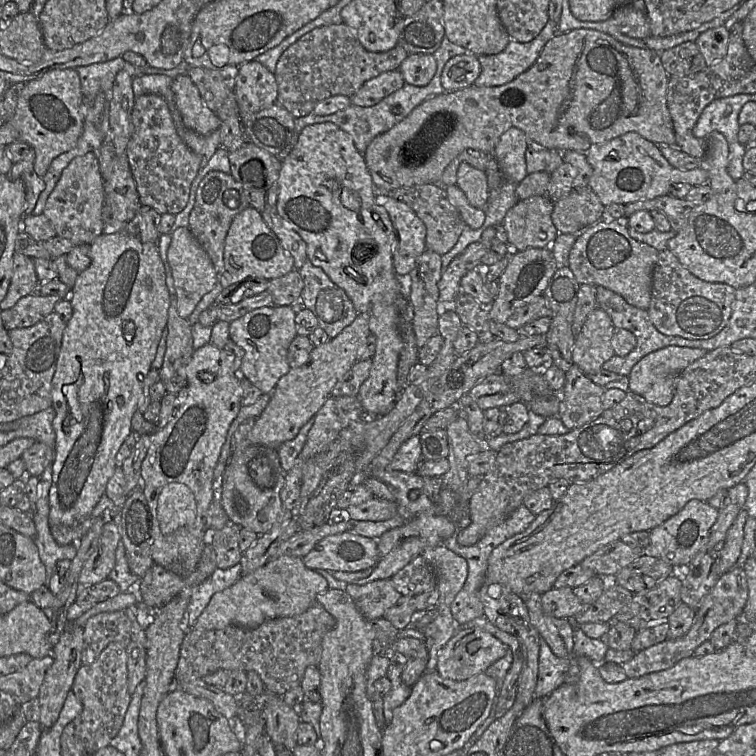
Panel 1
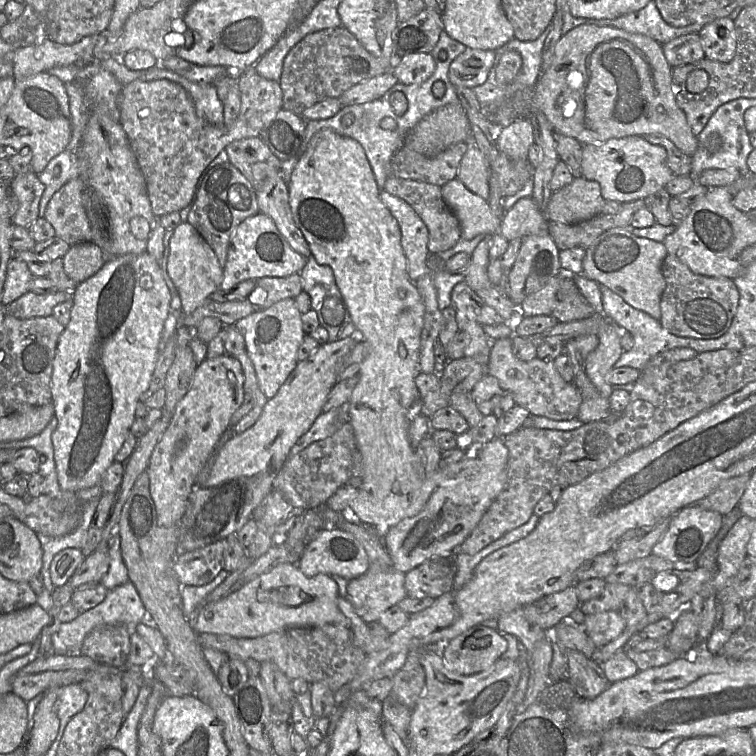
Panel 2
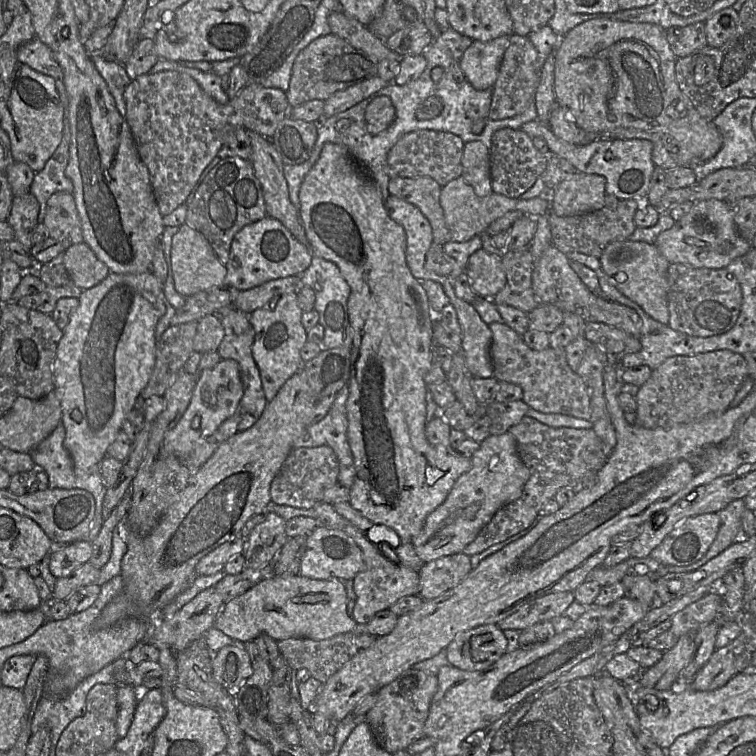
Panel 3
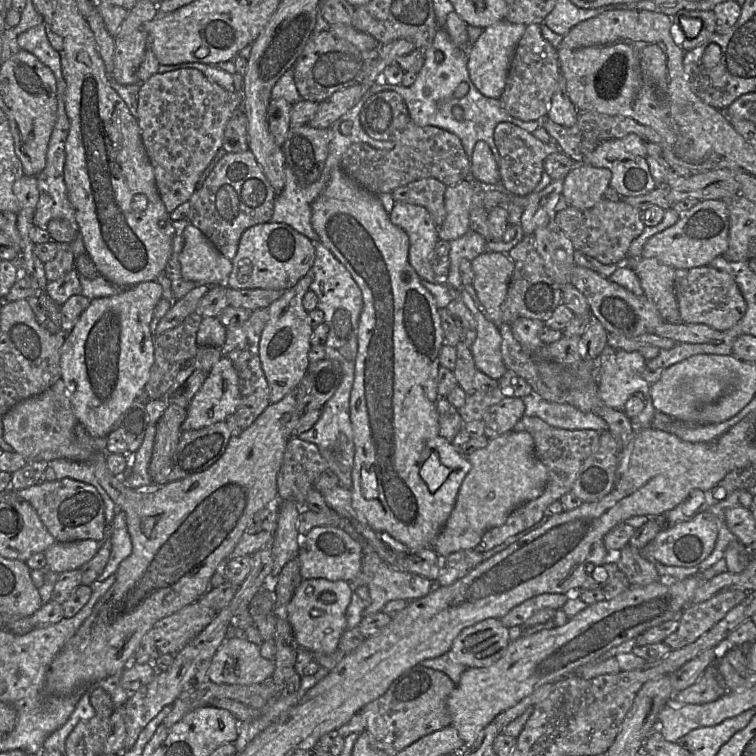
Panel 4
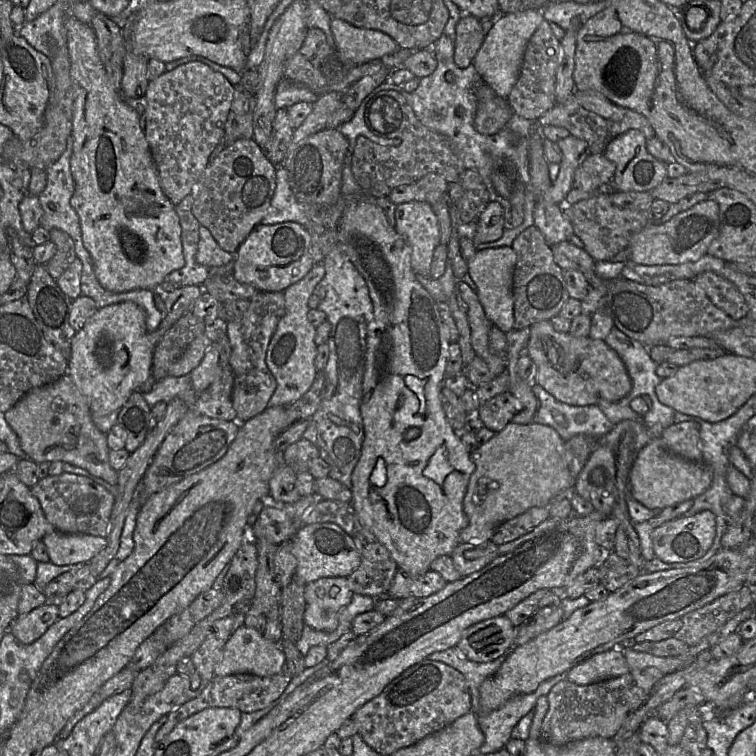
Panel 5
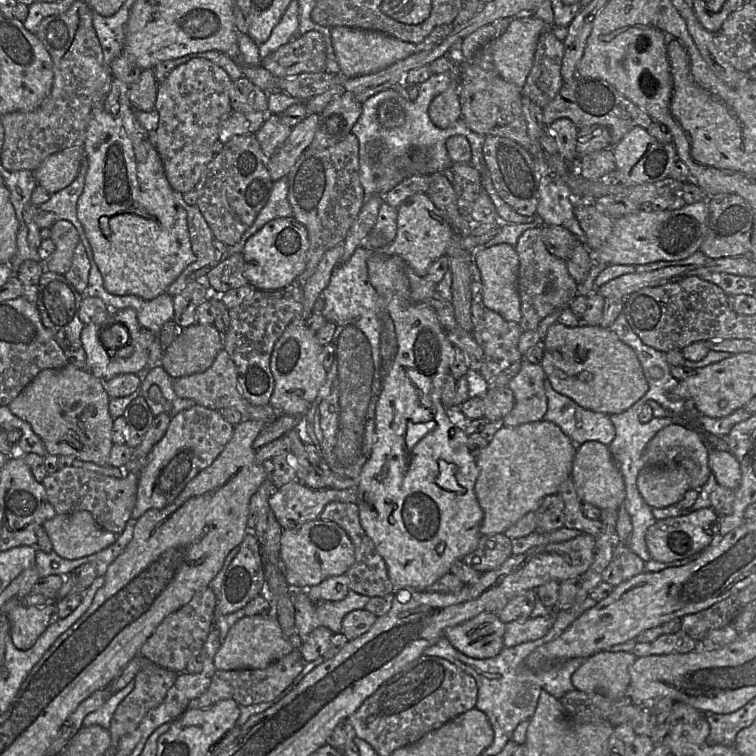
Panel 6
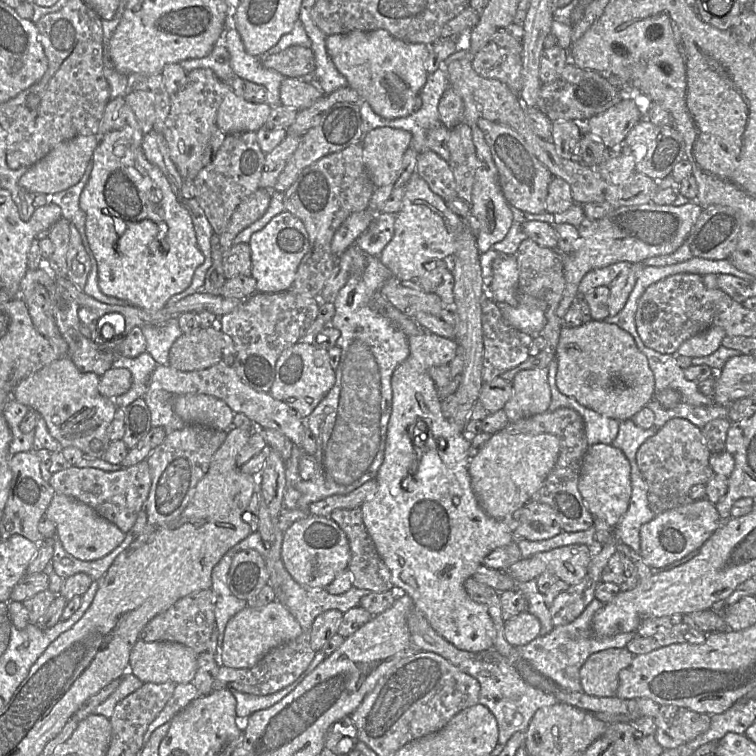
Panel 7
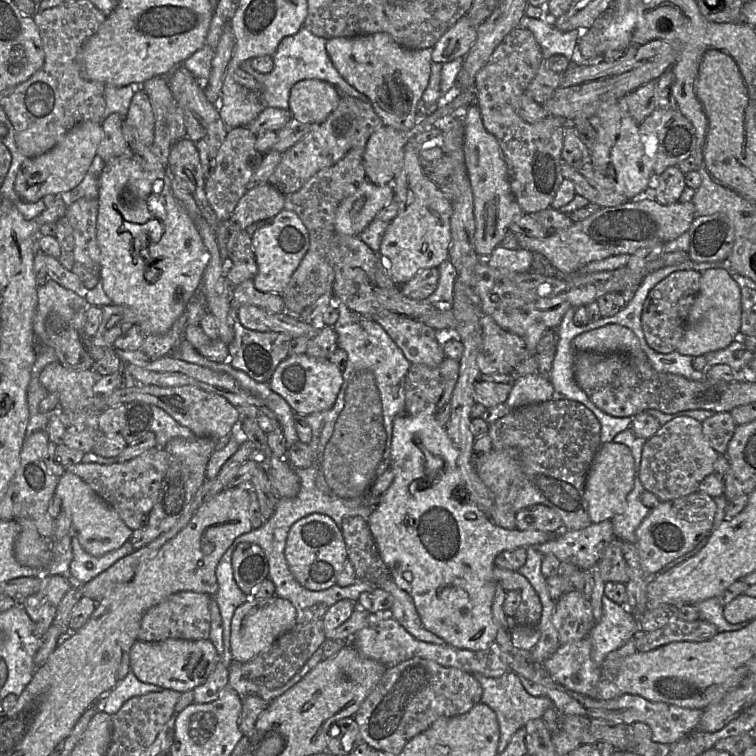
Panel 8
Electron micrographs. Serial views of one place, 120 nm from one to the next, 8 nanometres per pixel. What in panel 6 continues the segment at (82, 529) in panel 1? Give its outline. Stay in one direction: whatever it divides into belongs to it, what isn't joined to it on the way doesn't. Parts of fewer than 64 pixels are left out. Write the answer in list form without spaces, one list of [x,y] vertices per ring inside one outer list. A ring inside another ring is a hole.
[[[124,308],[111,312],[111,317],[103,325],[88,324],[81,331],[81,343],[87,356],[87,370],[103,382],[113,377],[132,373],[138,374],[149,367],[149,352],[139,344],[141,325],[138,322],[136,311],[132,308]],[[123,324],[129,333],[129,341],[116,349],[107,349],[100,340],[100,332],[110,325]]]

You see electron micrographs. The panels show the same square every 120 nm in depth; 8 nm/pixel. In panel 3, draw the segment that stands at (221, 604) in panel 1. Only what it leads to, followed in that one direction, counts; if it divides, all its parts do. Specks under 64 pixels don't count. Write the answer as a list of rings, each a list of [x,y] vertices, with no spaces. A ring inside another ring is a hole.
[[[271,574],[243,594],[225,602],[218,614],[213,627],[222,631],[234,641],[247,642],[266,634],[276,641],[288,638],[309,638],[325,640],[335,635],[352,632],[356,626],[355,620],[347,613],[348,598],[343,582],[335,577],[329,579],[313,579],[297,575]]]

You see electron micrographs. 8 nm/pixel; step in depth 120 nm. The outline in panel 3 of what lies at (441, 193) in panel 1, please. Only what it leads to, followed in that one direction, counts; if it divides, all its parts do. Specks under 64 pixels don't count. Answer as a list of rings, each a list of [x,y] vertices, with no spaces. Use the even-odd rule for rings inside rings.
[[[430,177],[391,178],[388,182],[390,195],[418,207],[431,225],[433,242],[444,246],[451,241],[451,234],[440,204],[441,188]]]

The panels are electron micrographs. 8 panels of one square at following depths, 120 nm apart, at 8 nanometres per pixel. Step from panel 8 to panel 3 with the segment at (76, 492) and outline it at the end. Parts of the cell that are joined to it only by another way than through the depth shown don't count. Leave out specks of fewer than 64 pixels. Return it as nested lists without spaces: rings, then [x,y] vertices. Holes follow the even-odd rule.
[[[77,541],[50,555],[50,571],[58,579],[71,575],[84,563],[89,562],[92,555],[92,542]]]

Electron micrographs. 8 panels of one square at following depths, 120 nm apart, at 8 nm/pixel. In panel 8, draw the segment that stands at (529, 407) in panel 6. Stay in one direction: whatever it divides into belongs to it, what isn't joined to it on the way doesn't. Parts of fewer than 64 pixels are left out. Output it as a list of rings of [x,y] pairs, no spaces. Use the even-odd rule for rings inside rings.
[[[537,374],[523,376],[515,380],[506,400],[510,409],[546,402],[553,397],[553,385],[549,378]]]

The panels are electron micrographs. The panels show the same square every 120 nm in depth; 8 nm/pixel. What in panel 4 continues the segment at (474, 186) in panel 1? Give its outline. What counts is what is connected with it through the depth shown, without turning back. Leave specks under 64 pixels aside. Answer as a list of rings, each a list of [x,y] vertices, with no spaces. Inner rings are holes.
[[[478,141],[470,160],[470,177],[484,187],[499,187],[500,174],[489,145]]]

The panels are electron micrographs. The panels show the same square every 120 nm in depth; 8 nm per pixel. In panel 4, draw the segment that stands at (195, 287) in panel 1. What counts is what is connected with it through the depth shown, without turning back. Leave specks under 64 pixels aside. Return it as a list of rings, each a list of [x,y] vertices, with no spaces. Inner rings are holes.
[[[192,224],[184,229],[183,238],[184,245],[179,254],[183,278],[199,285],[224,285],[231,272],[232,261],[221,254],[211,241]]]

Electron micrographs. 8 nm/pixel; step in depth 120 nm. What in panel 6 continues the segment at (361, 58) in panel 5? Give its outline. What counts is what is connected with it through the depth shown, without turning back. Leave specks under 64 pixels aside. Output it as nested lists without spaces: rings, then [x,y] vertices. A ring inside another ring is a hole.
[[[347,26],[331,28],[331,40],[340,71],[348,78],[379,72],[416,53],[416,44],[401,41],[382,32]]]

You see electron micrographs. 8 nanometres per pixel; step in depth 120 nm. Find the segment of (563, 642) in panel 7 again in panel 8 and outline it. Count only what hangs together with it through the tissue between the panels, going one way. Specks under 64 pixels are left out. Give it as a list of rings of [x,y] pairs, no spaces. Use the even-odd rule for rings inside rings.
[[[527,547],[526,561],[517,571],[524,576],[538,594],[542,612],[538,623],[540,637],[536,645],[530,650],[533,663],[543,666],[555,683],[562,685],[569,691],[583,694],[590,698],[598,697],[598,683],[601,679],[600,668],[608,653],[622,647],[639,630],[638,621],[625,605],[619,605],[604,595],[602,600],[602,617],[595,624],[590,633],[584,638],[569,644],[559,645],[558,633],[552,623],[553,601],[546,587],[546,578],[541,571],[543,554],[536,547]]]

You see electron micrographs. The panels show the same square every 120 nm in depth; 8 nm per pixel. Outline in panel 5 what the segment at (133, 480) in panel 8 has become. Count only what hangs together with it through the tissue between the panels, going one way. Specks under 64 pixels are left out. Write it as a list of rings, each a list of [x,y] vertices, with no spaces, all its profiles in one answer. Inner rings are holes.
[[[62,472],[48,475],[30,488],[44,512],[46,519],[57,531],[67,534],[88,534],[107,537],[115,496],[88,477]]]

